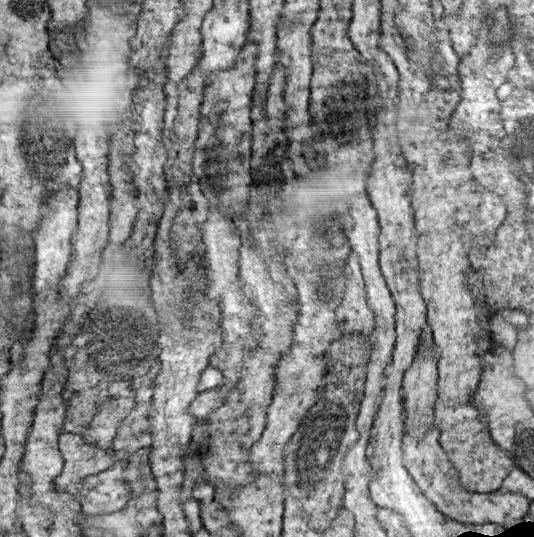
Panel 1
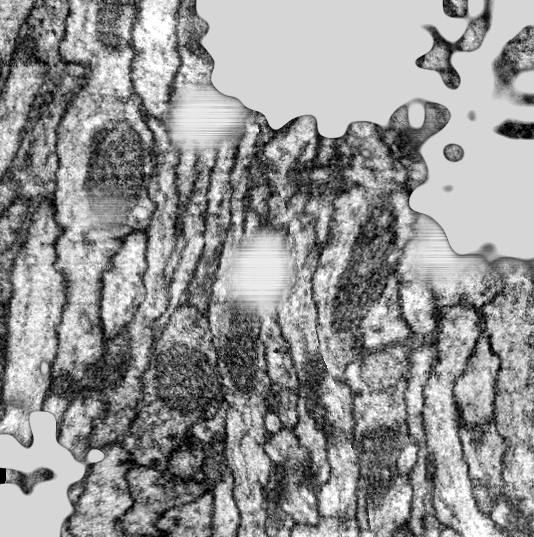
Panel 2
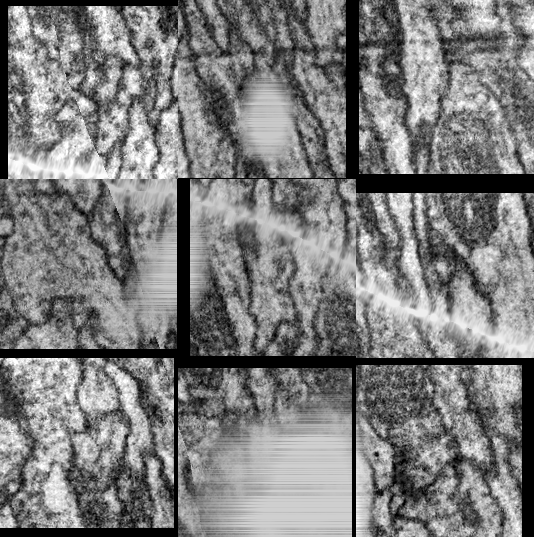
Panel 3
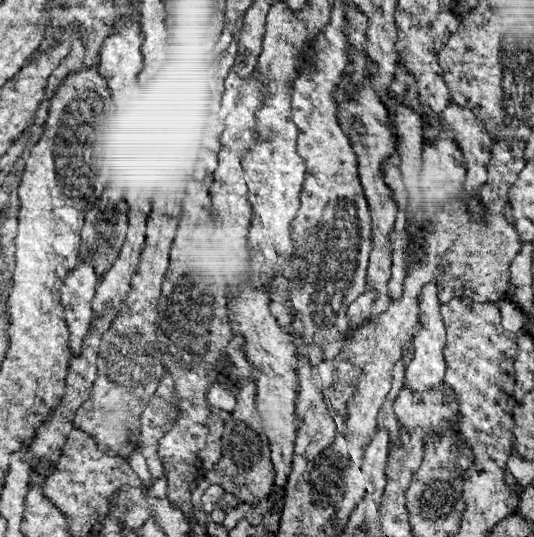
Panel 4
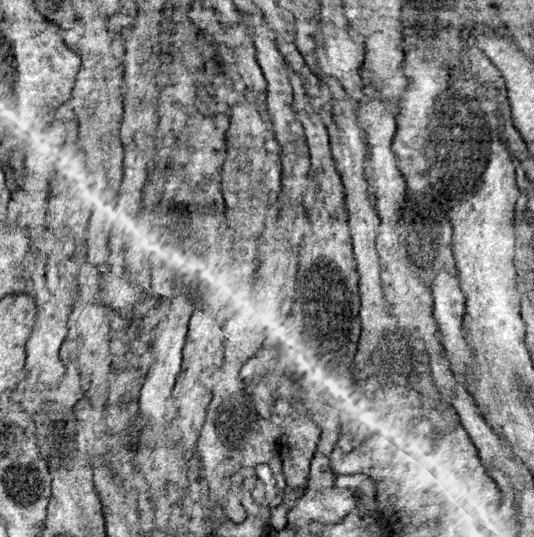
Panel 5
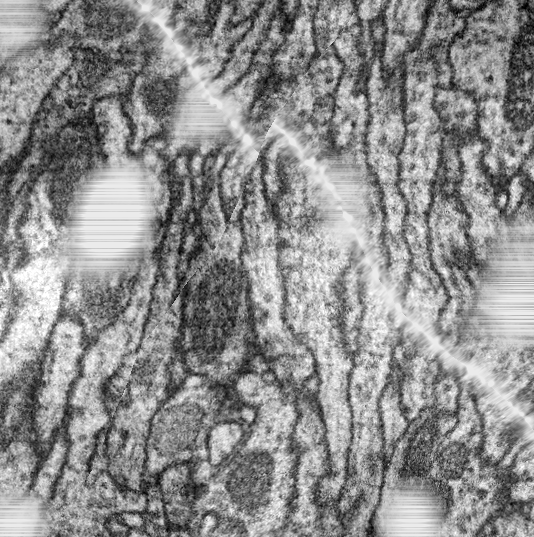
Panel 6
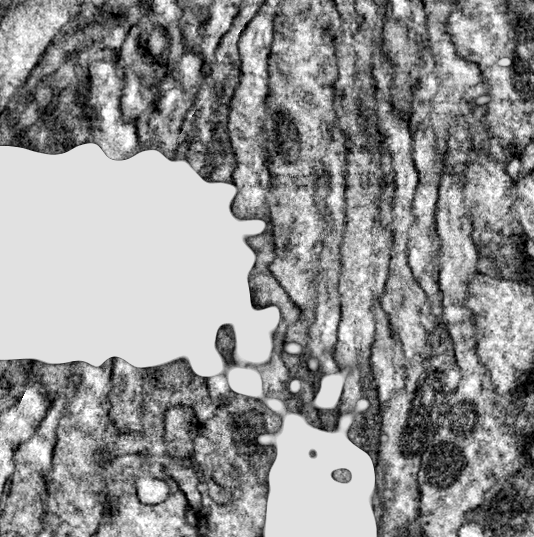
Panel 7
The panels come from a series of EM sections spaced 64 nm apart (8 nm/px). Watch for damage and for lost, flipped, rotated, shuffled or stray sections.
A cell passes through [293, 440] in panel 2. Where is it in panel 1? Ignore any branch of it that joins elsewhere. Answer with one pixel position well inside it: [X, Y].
[208, 402]

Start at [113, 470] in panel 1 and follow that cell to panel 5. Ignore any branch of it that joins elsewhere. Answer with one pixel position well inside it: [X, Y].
[324, 507]

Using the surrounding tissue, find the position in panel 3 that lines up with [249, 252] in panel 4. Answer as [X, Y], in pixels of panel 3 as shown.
[292, 273]

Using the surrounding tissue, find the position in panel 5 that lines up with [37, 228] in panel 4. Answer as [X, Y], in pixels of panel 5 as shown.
[495, 230]

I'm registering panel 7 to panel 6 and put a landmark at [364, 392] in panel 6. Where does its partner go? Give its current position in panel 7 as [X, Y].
[353, 349]

